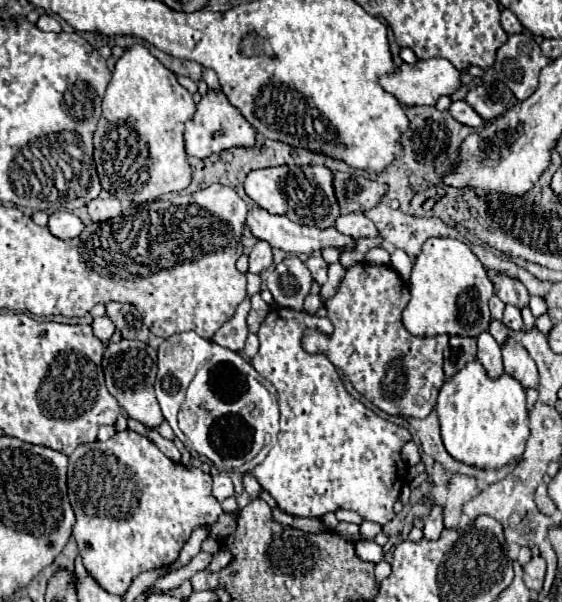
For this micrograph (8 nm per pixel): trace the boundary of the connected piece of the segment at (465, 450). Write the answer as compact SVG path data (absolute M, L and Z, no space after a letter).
M478 361L468 363L440 389L436 411L442 425L446 451L466 465L478 469L500 469L514 463L522 453L528 429L528 409L524 387L510 375L490 379Z

